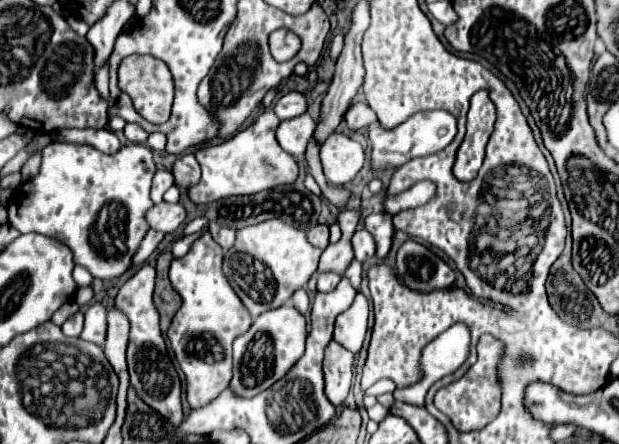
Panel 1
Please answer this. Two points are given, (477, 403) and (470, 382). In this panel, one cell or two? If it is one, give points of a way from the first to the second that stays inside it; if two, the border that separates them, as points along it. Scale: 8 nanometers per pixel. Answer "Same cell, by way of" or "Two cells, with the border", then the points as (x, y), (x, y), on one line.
Same cell, by way of (470, 393)

